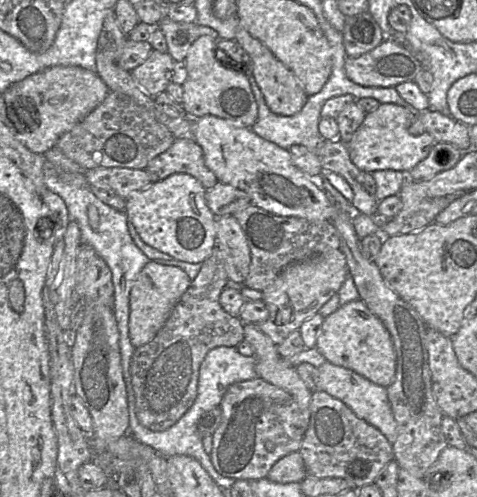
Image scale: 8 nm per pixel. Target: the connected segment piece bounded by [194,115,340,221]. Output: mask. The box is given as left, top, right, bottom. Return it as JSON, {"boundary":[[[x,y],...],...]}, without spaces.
{"boundary":[[[205,115],[194,119],[194,140],[203,150],[205,165],[215,174],[219,183],[231,185],[246,192],[253,205],[269,213],[309,221],[331,221],[331,218],[340,212],[340,208],[323,190],[318,179],[311,179],[293,164],[288,149],[283,149],[261,138],[248,127],[217,116]]]}

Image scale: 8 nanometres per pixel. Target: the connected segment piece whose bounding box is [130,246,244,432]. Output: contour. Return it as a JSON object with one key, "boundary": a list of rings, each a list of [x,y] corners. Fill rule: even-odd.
{"boundary":[[[214,246],[159,332],[150,342],[134,350],[130,363],[131,383],[136,416],[145,428],[160,432],[173,426],[195,401],[199,367],[206,354],[219,346],[236,347],[244,340],[244,323],[228,314],[219,302],[228,282],[223,253]]]}

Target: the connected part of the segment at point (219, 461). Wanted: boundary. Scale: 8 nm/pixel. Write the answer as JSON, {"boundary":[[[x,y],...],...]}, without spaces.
{"boundary":[[[262,378],[234,383],[228,387],[220,404],[221,422],[212,435],[213,448],[209,454],[217,472],[235,480],[266,478],[272,466],[282,457],[300,450],[304,438],[301,414],[294,398],[283,389]]]}

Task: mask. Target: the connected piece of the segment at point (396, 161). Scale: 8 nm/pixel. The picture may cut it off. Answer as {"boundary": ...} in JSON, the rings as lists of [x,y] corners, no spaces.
{"boundary":[[[392,103],[380,104],[366,113],[363,122],[346,144],[352,163],[361,172],[369,174],[377,170],[409,172],[428,156],[437,143],[428,133],[418,136],[410,134],[408,129],[415,116],[408,109]]]}

